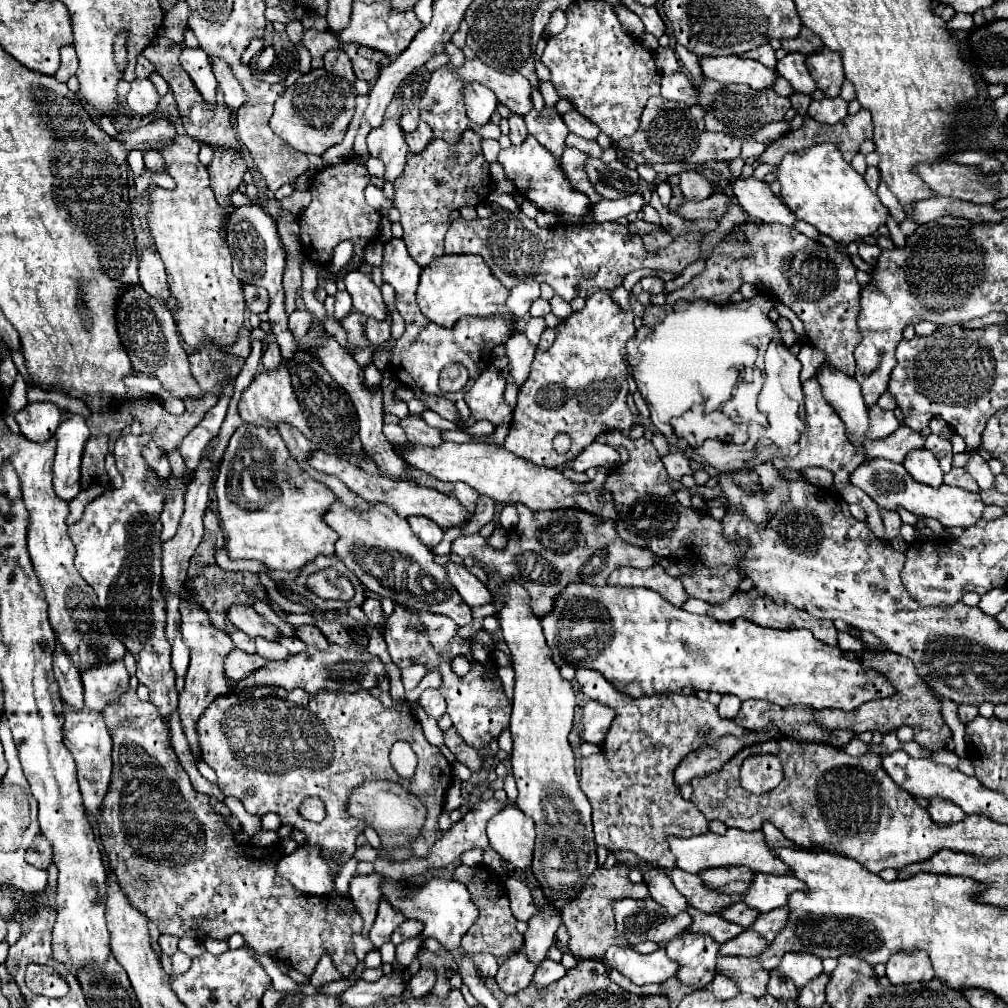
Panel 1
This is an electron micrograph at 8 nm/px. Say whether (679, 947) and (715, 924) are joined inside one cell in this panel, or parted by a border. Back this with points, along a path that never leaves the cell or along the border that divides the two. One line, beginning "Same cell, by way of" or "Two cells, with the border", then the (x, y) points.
Two cells, with the border (685, 931), (691, 933), (700, 933), (712, 937), (718, 944), (720, 944)

